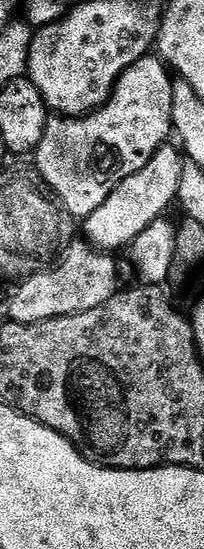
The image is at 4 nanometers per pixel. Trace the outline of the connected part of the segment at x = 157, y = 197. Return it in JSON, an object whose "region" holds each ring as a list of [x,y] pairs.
{"region":[[[160,147],[145,167],[126,177],[126,181],[122,181],[118,189],[114,189],[114,193],[110,193],[110,197],[106,197],[106,201],[102,201],[102,205],[98,205],[98,209],[94,209],[94,213],[90,213],[87,219],[83,220],[82,227],[88,234],[85,235],[87,242],[101,251],[116,253],[119,247],[127,248],[134,241],[134,237],[142,233],[142,229],[149,227],[155,219],[161,218],[167,212],[164,210],[171,203],[177,202],[186,159],[173,147]]]}

